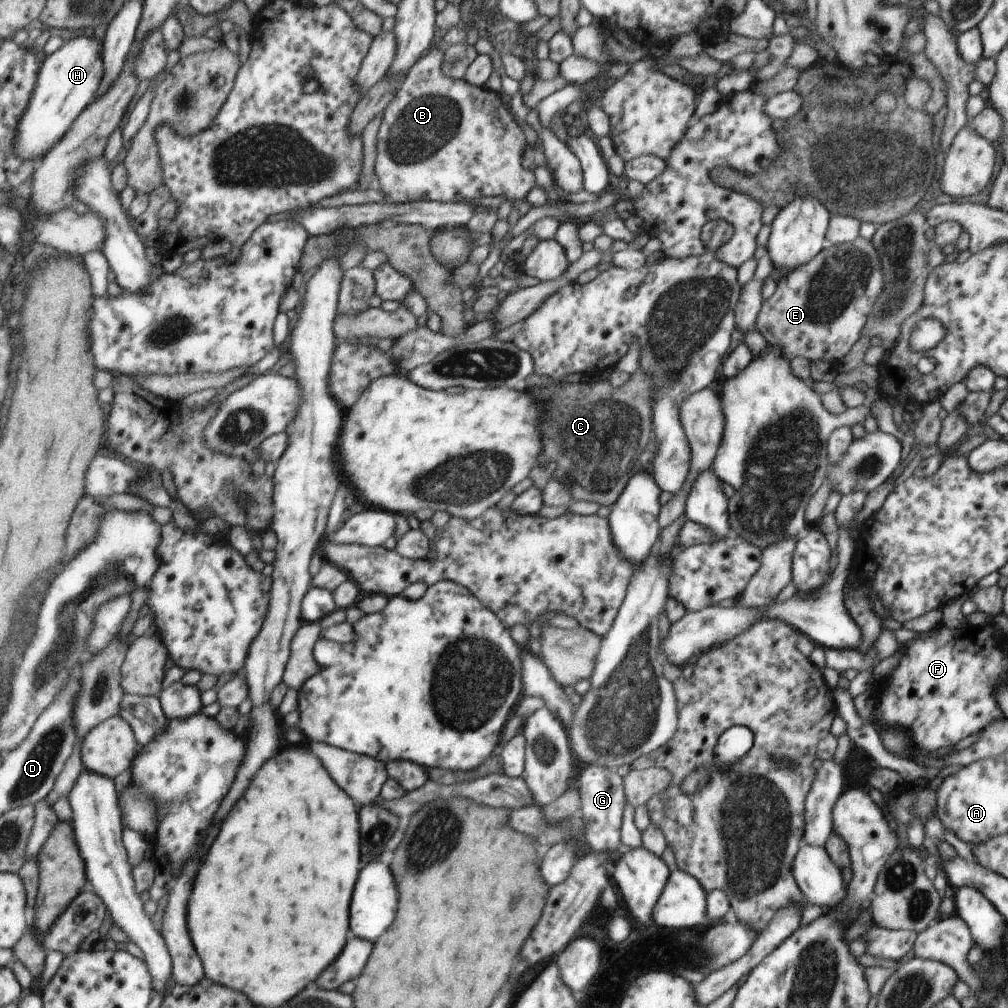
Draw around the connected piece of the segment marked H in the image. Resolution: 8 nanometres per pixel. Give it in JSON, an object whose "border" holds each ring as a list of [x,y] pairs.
{"border":[[[76,37],[48,56],[34,100],[22,118],[22,128],[18,130],[18,156],[24,160],[45,159],[65,139],[70,128],[85,114],[86,108],[94,103],[105,76],[105,42],[95,37]]]}

